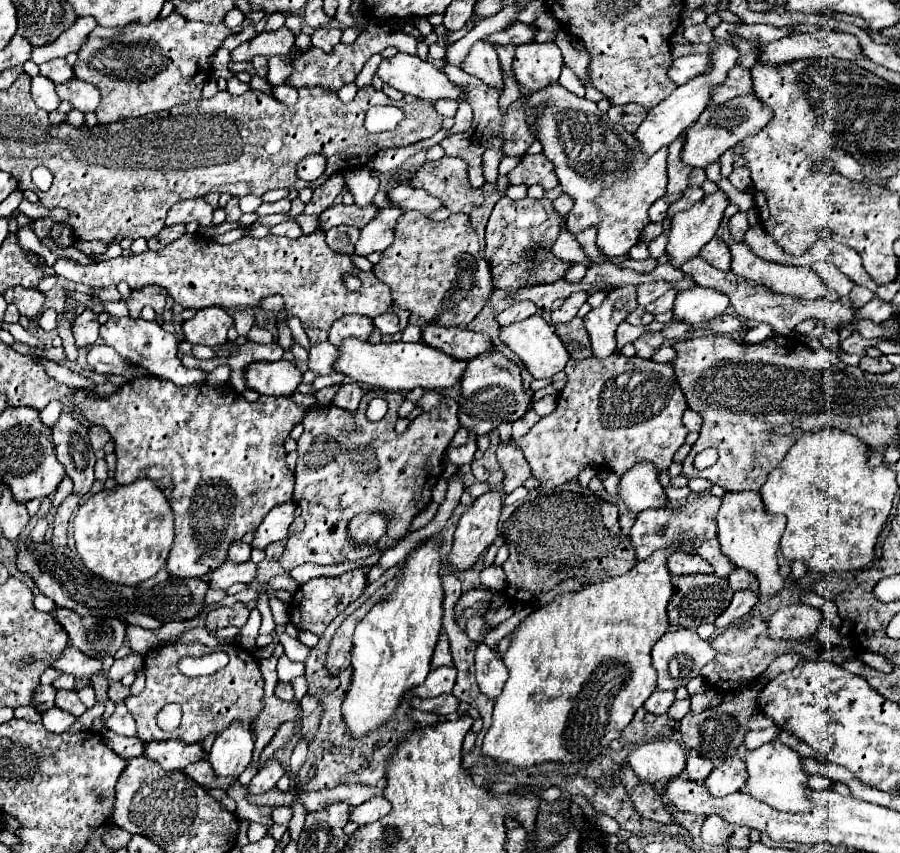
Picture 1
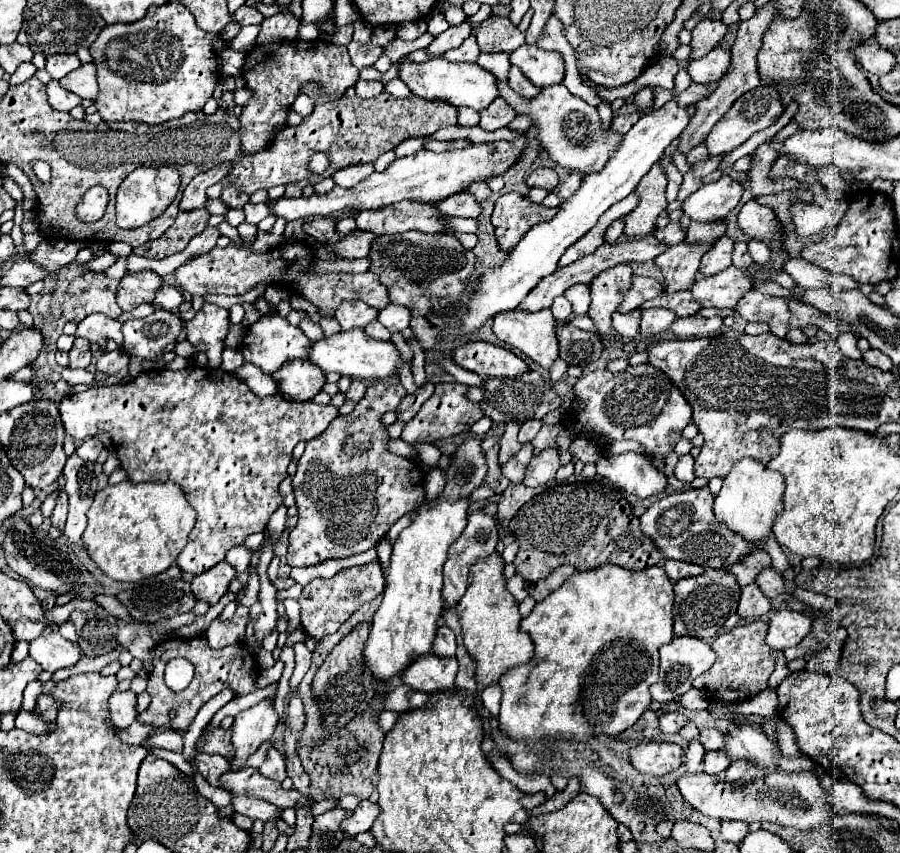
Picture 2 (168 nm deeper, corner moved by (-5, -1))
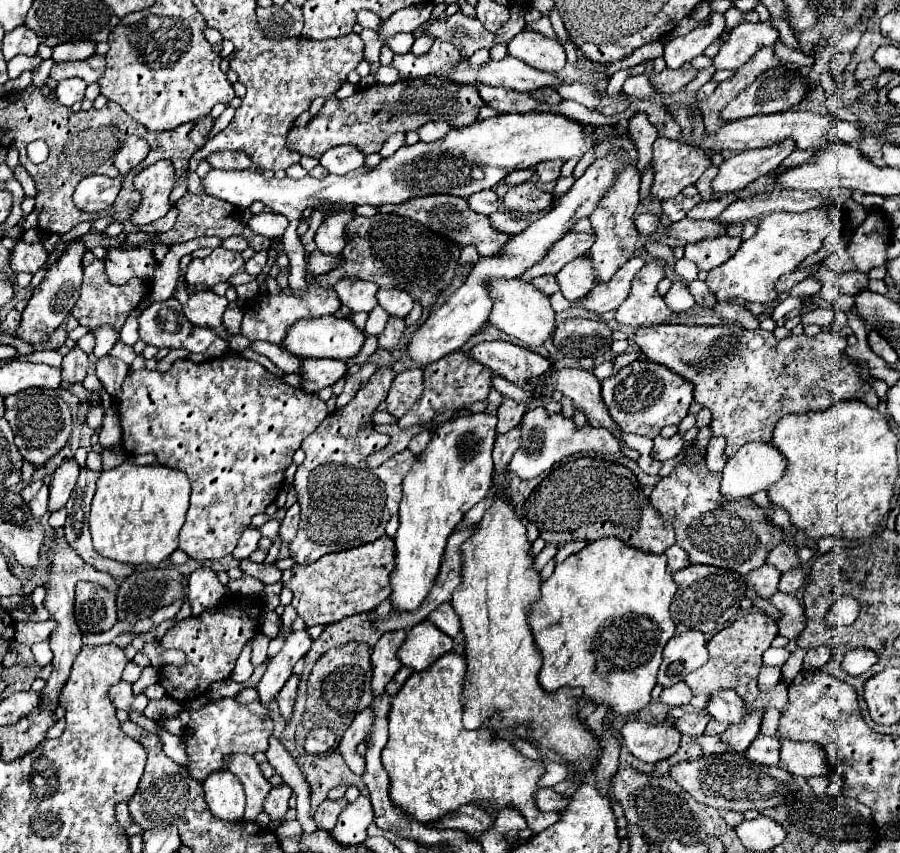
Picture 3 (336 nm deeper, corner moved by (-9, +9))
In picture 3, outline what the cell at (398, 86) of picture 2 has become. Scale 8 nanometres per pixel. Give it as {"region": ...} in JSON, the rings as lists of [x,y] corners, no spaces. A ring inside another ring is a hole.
{"region":[[[381,65],[381,67],[377,69],[375,77],[377,77],[377,81],[383,83],[383,85],[393,85],[393,83],[397,83],[397,81],[401,79],[401,75],[397,73],[397,69],[393,69],[393,65],[389,65],[389,67],[383,67],[383,65]]]}

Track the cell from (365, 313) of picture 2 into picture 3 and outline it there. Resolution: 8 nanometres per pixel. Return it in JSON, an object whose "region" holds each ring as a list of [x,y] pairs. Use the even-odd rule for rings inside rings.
{"region":[[[345,277],[335,285],[335,293],[339,301],[351,311],[369,313],[377,305],[377,297],[375,297],[377,291],[379,291],[379,285],[361,281],[361,279],[351,279],[351,277]]]}

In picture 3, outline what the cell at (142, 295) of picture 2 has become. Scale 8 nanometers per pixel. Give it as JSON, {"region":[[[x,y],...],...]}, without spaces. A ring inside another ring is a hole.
{"region":[[[111,247],[105,257],[105,271],[113,285],[125,285],[133,277],[141,277],[147,283],[153,283],[157,261],[149,247],[123,249]]]}

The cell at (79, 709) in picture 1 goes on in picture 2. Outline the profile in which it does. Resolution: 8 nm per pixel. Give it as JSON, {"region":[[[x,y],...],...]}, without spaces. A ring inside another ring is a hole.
{"region":[[[41,695],[37,699],[37,705],[33,709],[35,715],[39,715],[45,723],[53,723],[57,719],[57,703],[51,695]]]}

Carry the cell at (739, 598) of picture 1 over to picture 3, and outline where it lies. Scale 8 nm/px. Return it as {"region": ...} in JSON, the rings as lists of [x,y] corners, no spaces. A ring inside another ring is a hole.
{"region":[[[763,565],[747,575],[747,587],[753,589],[761,599],[771,599],[777,593],[779,577],[781,573],[777,569],[773,569],[771,565]]]}

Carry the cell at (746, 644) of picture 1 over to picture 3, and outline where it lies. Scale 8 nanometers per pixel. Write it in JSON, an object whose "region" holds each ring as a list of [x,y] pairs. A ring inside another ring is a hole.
{"region":[[[761,611],[739,617],[737,621],[733,621],[725,629],[721,629],[707,643],[707,649],[709,649],[709,655],[711,655],[709,661],[705,663],[705,667],[689,673],[685,677],[685,683],[691,687],[691,691],[695,695],[699,695],[699,693],[711,695],[711,693],[719,693],[721,689],[733,689],[733,691],[739,693],[739,697],[747,703],[747,707],[751,711],[774,705],[781,714],[784,713],[788,704],[787,684],[778,683],[769,691],[759,691],[757,689],[757,675],[759,675],[761,667],[763,667],[761,655],[763,655],[763,651],[769,649],[775,635],[777,635],[777,625],[775,625],[773,617],[769,617],[769,615],[761,613]]]}

